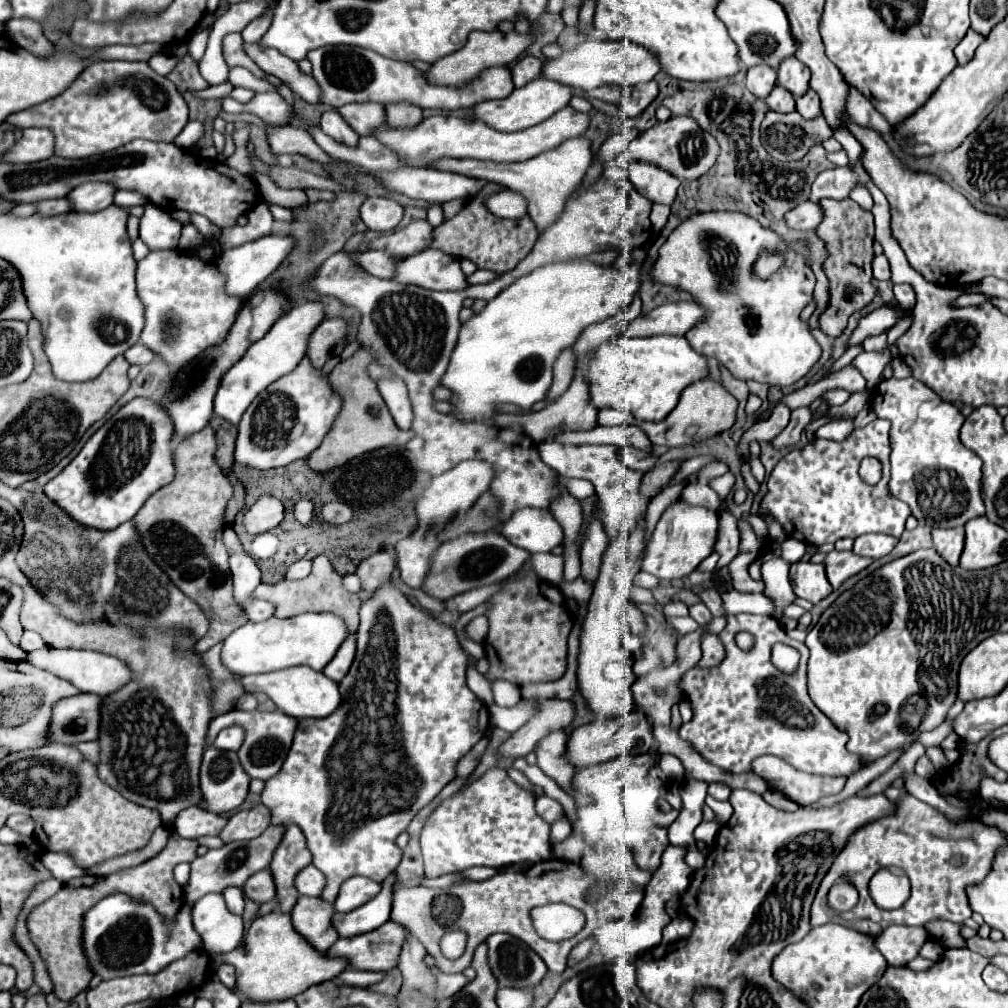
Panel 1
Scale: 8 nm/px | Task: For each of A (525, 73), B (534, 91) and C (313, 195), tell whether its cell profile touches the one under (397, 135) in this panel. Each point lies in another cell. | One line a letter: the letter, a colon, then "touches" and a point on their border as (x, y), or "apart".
A: apart
B: touches (518, 130)
C: apart

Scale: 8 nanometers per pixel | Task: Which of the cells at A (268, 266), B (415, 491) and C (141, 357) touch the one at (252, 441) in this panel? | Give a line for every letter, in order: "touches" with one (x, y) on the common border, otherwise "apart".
A: apart
B: touches (271, 467)
C: apart

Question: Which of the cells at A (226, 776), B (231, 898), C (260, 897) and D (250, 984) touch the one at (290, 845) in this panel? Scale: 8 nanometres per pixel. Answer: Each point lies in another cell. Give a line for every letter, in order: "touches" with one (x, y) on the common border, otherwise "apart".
A: apart
B: apart
C: touches (273, 881)
D: touches (282, 912)

